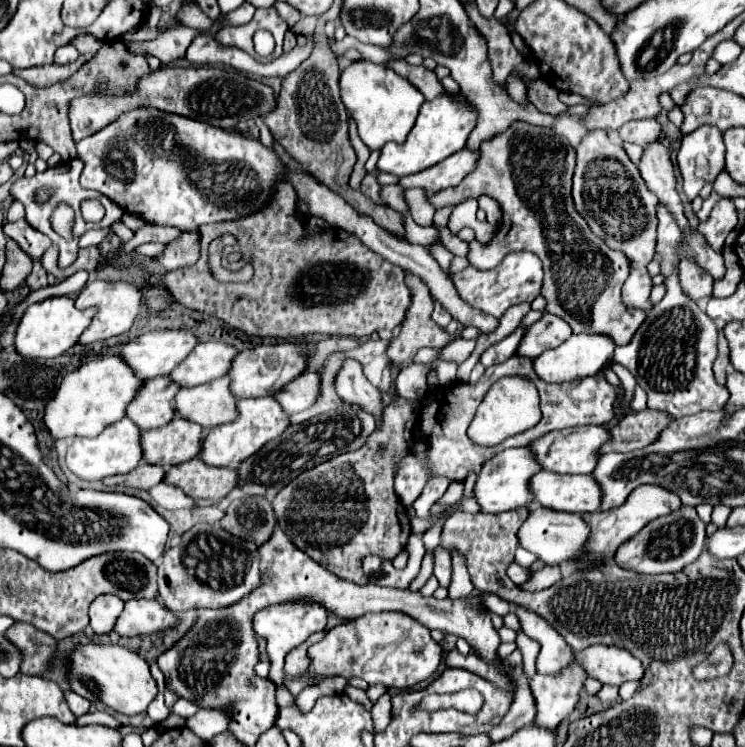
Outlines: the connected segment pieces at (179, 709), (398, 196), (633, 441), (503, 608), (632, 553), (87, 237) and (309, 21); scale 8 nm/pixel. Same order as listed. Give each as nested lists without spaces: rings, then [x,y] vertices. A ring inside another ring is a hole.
[[[180,699],[174,707],[172,707],[172,713],[174,715],[178,715],[178,717],[184,717],[184,719],[188,719],[188,717],[192,717],[196,711],[198,711],[200,707],[196,705],[196,703],[192,703],[192,701],[186,701],[186,699]]]
[[[382,185],[380,187],[380,199],[392,207],[394,211],[408,211],[406,203],[404,203],[404,195],[402,195],[402,187],[400,185]]]
[[[646,409],[640,413],[632,411],[614,429],[610,429],[612,441],[602,447],[602,453],[608,453],[608,451],[626,453],[634,449],[644,449],[646,445],[654,443],[654,439],[658,439],[658,435],[670,421],[672,417],[660,411],[652,411],[652,409]]]
[[[480,593],[480,597],[482,597],[484,607],[488,607],[488,609],[490,609],[490,611],[494,611],[494,613],[498,613],[500,617],[502,617],[502,615],[506,615],[506,613],[510,611],[510,603],[508,603],[508,601],[504,601],[502,597],[494,595],[494,593]]]
[[[680,507],[672,515],[658,517],[656,521],[648,523],[636,537],[622,543],[614,555],[614,561],[622,569],[632,569],[646,575],[674,573],[684,569],[694,559],[698,559],[704,547],[704,539],[706,539],[706,525],[696,515],[696,509]]]
[[[112,227],[110,229],[98,229],[98,231],[88,231],[80,237],[80,247],[92,247],[92,245],[100,245],[102,241],[108,239]]]
[[[302,17],[300,21],[298,21],[298,25],[292,29],[292,33],[294,35],[306,35],[306,37],[310,37],[312,33],[314,33],[314,29],[316,29],[316,17]]]

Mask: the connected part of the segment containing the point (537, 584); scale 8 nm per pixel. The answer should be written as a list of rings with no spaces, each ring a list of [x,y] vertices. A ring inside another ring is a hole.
[[[545,566],[535,571],[533,576],[520,588],[524,591],[541,591],[554,585],[561,578],[561,571],[558,566]]]

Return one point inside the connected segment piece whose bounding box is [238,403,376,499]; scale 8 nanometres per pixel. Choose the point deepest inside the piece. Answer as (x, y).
(346, 429)

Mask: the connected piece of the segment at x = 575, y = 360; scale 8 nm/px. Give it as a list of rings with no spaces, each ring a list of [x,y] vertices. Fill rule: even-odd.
[[[590,333],[572,335],[560,347],[544,351],[540,357],[536,357],[534,371],[540,379],[544,379],[548,383],[560,383],[560,381],[572,381],[572,379],[596,375],[604,367],[610,365],[614,349],[616,349],[616,343],[614,343],[614,339],[610,339],[610,335],[590,335]]]

